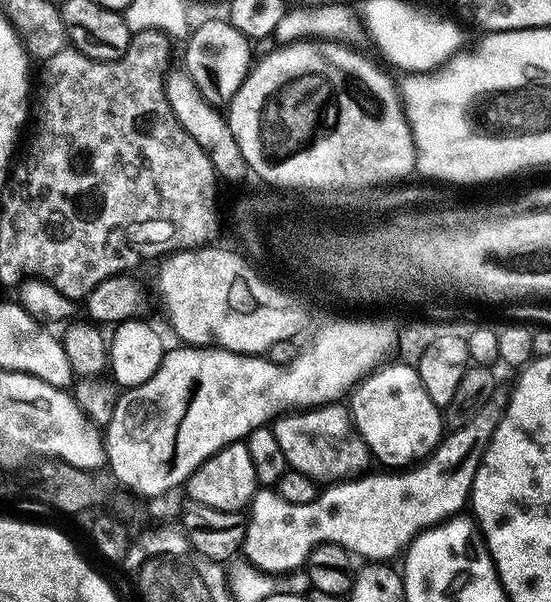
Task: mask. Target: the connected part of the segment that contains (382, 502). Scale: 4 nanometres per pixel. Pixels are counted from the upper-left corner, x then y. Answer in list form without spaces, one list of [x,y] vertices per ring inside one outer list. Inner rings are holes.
[[[507,391],[493,392],[491,398],[482,406],[482,410],[478,410],[478,414],[470,418],[470,422],[466,422],[460,428],[451,429],[432,451],[431,456],[407,470],[400,470],[395,474],[388,470],[380,470],[377,476],[361,474],[343,482],[336,482],[325,487],[328,489],[325,492],[323,489],[314,502],[305,504],[291,504],[271,487],[261,487],[252,497],[250,511],[246,516],[248,529],[244,535],[243,555],[250,563],[271,574],[289,574],[296,569],[303,569],[308,564],[308,556],[312,549],[321,542],[341,544],[350,554],[356,555],[357,552],[358,555],[364,556],[360,558],[370,562],[388,562],[393,559],[391,556],[399,557],[420,532],[451,517],[459,509],[456,508],[459,504],[465,505],[469,501],[476,471],[482,462],[486,446],[502,418],[508,398]]]

